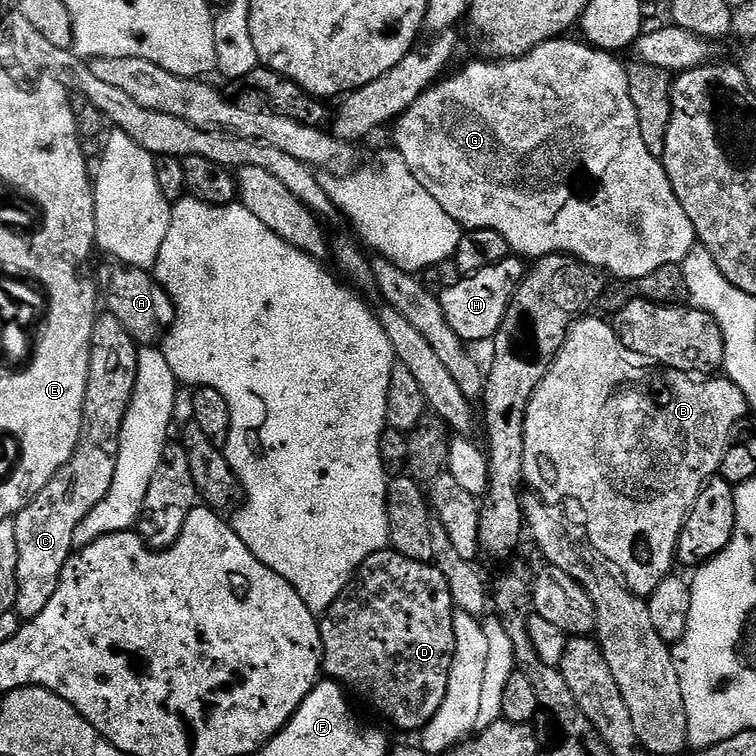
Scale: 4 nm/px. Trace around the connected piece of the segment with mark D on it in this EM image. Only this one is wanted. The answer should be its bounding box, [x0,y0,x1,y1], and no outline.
[320,550,456,733]

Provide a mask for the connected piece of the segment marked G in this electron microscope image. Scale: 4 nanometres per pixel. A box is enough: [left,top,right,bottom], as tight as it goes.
[392,38,697,282]

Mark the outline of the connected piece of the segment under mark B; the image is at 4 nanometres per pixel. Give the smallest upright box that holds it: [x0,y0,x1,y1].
[524,315,750,598]

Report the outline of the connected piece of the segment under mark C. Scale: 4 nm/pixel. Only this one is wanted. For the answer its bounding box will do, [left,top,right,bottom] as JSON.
[14,314,138,622]

